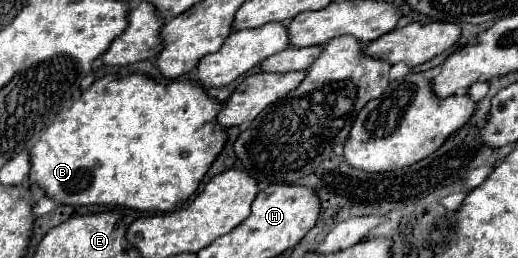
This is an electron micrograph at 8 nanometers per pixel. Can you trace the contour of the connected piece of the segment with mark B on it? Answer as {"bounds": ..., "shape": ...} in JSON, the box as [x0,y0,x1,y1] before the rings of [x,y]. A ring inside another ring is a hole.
{"bounds":[28,73,226,213],"shape":[[[142,73],[126,77],[104,75],[72,107],[62,109],[30,149],[28,179],[62,205],[108,205],[154,213],[182,209],[226,143],[226,131],[216,125],[216,113],[220,109],[222,105],[218,101],[190,81],[170,81],[164,85]]]}

